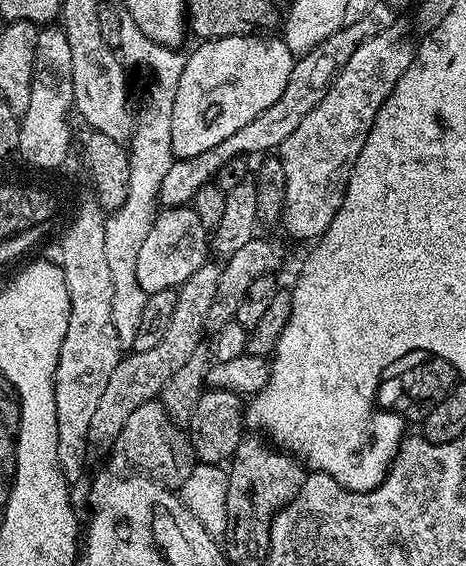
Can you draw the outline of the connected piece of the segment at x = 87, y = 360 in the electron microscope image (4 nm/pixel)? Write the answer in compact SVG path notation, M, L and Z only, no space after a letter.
M73 314L69 315L69 327L59 352L59 366L55 372L55 406L57 407L57 459L63 478L75 483L83 477L83 468L87 465L89 450L89 427L93 415L97 415L97 403L105 395L109 375L117 367L121 356L121 346L117 339L117 327L113 327L113 315L105 321L85 321L75 325Z

